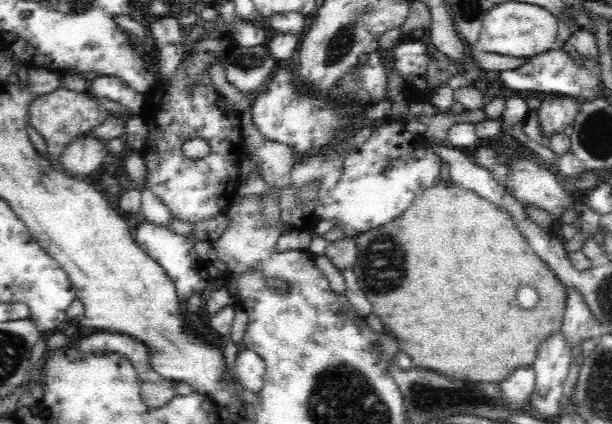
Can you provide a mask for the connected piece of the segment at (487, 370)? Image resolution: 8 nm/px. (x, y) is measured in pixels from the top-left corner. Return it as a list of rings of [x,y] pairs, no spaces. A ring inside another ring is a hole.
[[[436,178],[433,186],[426,188],[422,195],[416,199],[398,217],[391,219],[380,227],[362,232],[353,238],[356,246],[356,257],[352,270],[357,277],[360,289],[366,293],[368,301],[372,303],[372,313],[382,319],[382,325],[386,331],[390,331],[398,343],[400,349],[410,355],[414,365],[428,367],[432,371],[438,371],[442,375],[460,377],[460,379],[474,379],[474,381],[502,381],[506,375],[510,375],[520,365],[533,365],[540,342],[551,333],[561,329],[563,324],[563,311],[565,308],[565,285],[550,271],[546,263],[542,261],[529,246],[526,238],[517,230],[512,216],[504,209],[490,200],[479,196],[475,191],[455,184],[450,178]],[[522,285],[532,287],[538,293],[538,301],[534,307],[524,309],[518,303],[518,289]]]

